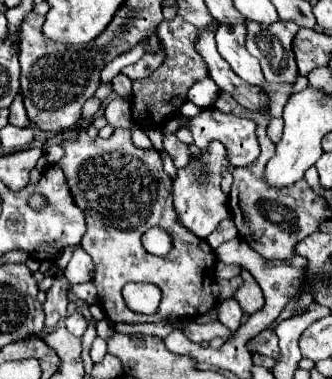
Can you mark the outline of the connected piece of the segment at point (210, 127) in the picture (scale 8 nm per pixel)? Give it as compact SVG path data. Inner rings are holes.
M205 108L199 116L191 118L189 130L199 150L207 150L213 140L219 140L227 150L231 166L247 166L259 156L253 120L219 114L215 108Z

